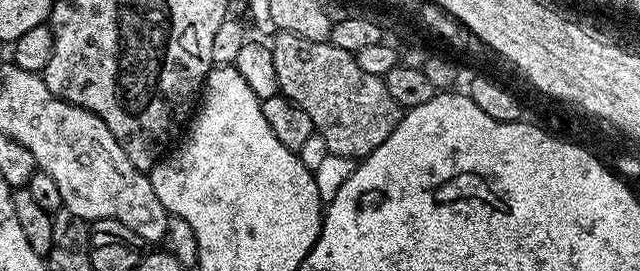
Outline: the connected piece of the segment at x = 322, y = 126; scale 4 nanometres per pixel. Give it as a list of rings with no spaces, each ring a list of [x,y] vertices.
[[[279,32],[270,45],[276,70],[278,91],[288,96],[309,118],[313,118],[315,130],[325,138],[325,146],[332,156],[362,158],[373,154],[389,134],[399,125],[401,109],[389,94],[383,77],[361,70],[356,57],[329,42],[309,42],[309,38],[297,38],[297,34]]]

